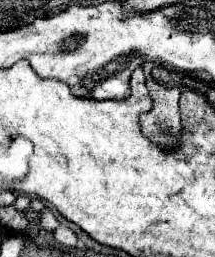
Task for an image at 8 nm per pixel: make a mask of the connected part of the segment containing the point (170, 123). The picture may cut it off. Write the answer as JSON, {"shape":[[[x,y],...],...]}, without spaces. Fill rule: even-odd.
{"shape":[[[145,65],[145,77],[147,77],[147,89],[153,99],[153,109],[141,114],[141,129],[143,135],[151,141],[157,141],[163,146],[177,146],[177,137],[181,131],[181,119],[179,119],[179,87],[167,89],[159,85],[151,77],[151,65]]]}

